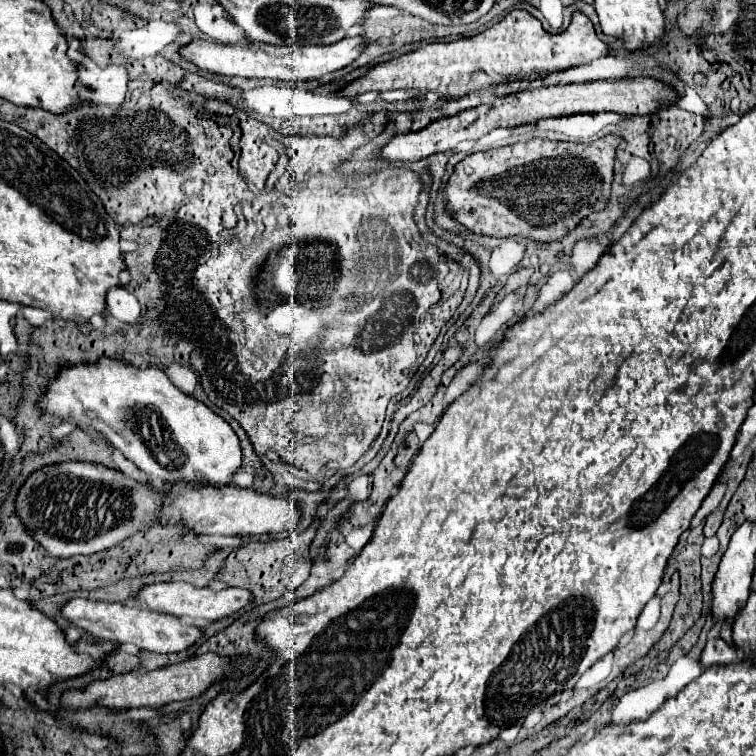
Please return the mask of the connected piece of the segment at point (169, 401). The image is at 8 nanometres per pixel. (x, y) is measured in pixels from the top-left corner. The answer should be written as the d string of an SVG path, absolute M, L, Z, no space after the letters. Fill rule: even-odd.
M101 355L97 361L67 363L59 367L53 379L49 379L37 407L45 419L55 423L71 419L79 427L99 431L115 449L159 483L185 479L225 485L229 483L229 475L241 467L241 447L231 425L199 399L177 389L157 367L139 369L125 359L113 359L107 355ZM133 409L149 411L145 415L145 441L141 433L133 429ZM157 445L161 445L161 451L157 451Z

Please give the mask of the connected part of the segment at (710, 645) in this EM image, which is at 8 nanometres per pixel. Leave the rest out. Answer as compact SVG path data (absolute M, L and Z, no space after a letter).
M709 637L703 653L701 653L701 665L703 669L711 665L729 665L737 655L735 647L729 647L721 637Z

